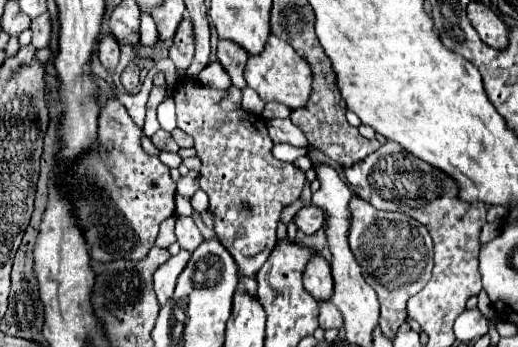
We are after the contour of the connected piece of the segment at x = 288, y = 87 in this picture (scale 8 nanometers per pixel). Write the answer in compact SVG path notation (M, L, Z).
M273 33L269 35L261 55L251 55L247 59L245 79L247 79L247 85L251 89L255 89L257 95L265 103L279 101L279 103L287 105L289 109L299 109L309 101L311 81L313 81L311 71L309 71L309 63L305 63L305 59L301 59L301 55L297 55L293 51L293 47L289 47L287 41L277 39Z

